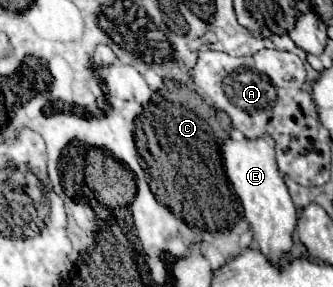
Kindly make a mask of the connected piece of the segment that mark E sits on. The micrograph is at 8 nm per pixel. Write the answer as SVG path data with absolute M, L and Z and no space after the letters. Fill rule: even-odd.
M272 135L258 139L226 139L222 145L226 175L242 201L244 217L254 233L254 247L258 247L270 261L278 263L284 253L292 249L292 231L296 227L296 207L288 195L286 183L280 177L276 163L276 143Z

